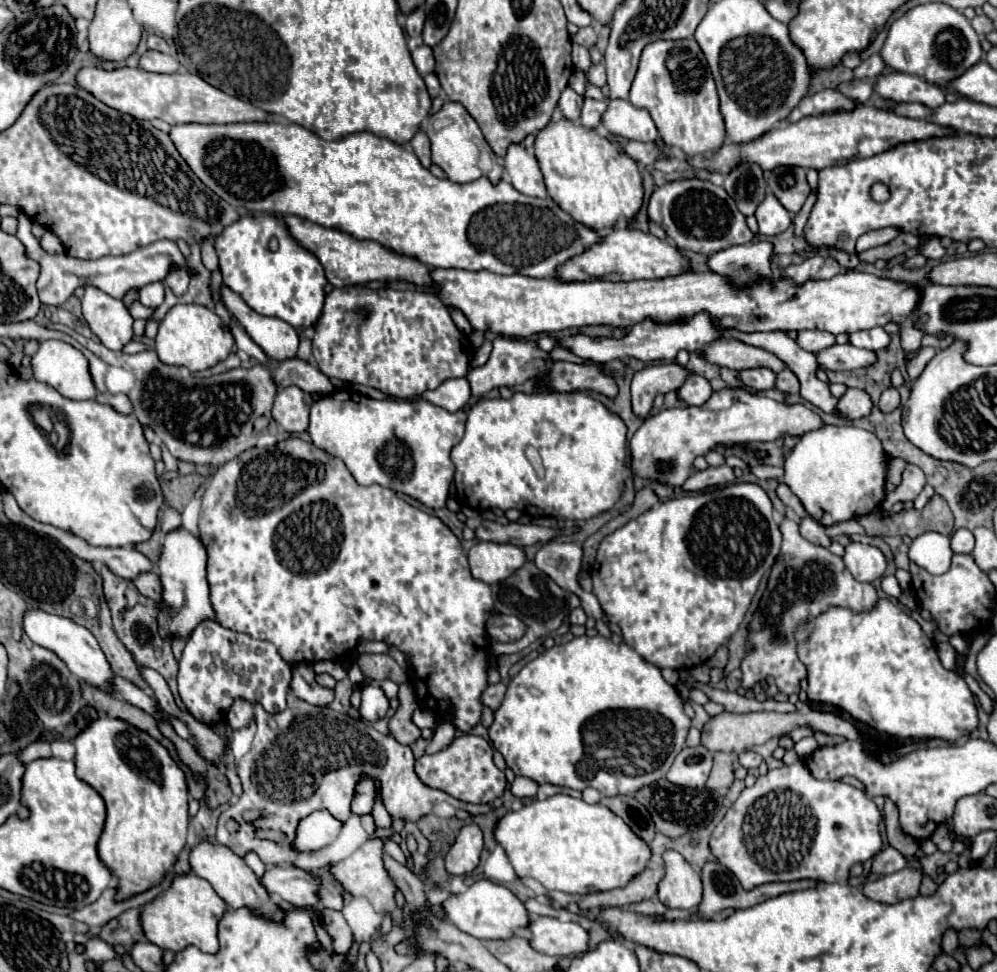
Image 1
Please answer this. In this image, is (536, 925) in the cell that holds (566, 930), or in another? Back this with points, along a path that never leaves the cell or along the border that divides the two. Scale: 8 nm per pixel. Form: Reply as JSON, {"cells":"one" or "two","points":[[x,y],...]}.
{"cells":"one","points":[[551,927]]}

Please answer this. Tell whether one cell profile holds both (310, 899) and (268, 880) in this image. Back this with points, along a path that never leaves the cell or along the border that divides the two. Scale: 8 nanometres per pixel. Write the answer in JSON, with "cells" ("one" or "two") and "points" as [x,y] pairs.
{"cells":"one","points":[[291,889]]}

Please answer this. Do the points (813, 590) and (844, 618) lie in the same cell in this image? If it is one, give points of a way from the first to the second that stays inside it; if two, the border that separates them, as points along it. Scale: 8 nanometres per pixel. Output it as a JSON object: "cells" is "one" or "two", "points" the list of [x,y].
{"cells":"two","points":[[797,629],[816,620],[817,616],[823,615],[829,608],[843,607],[856,613],[869,613],[876,607],[879,599]]}

